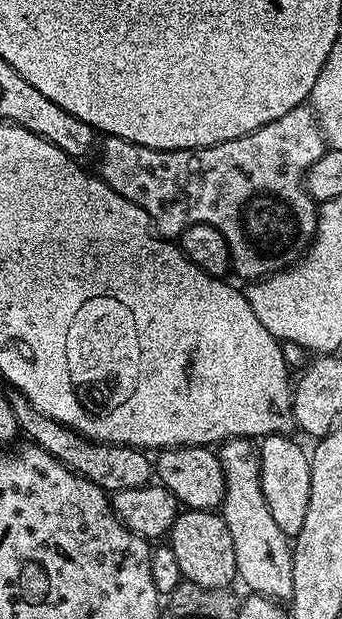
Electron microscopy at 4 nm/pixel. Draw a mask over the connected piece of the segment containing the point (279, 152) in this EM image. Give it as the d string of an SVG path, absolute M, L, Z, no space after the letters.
M304 105L245 137L192 151L158 151L108 135L102 140L98 152L97 171L111 188L121 193L121 197L143 207L156 232L165 239L174 240L185 228L198 223L216 227L221 237L225 237L231 254L230 270L239 271L240 277L246 281L258 281L298 263L311 246L319 220L319 207L307 192L305 180L307 170L322 157L324 150L325 140L319 121L314 110Z

